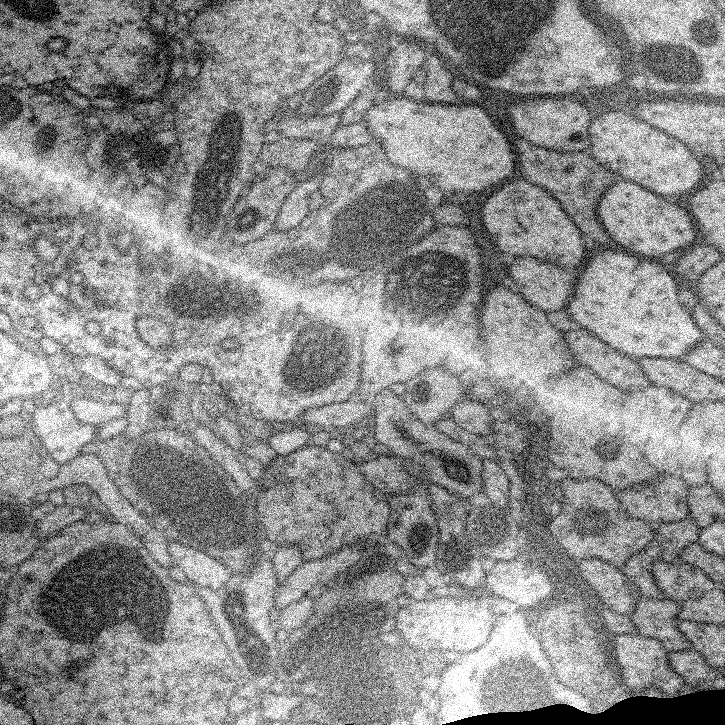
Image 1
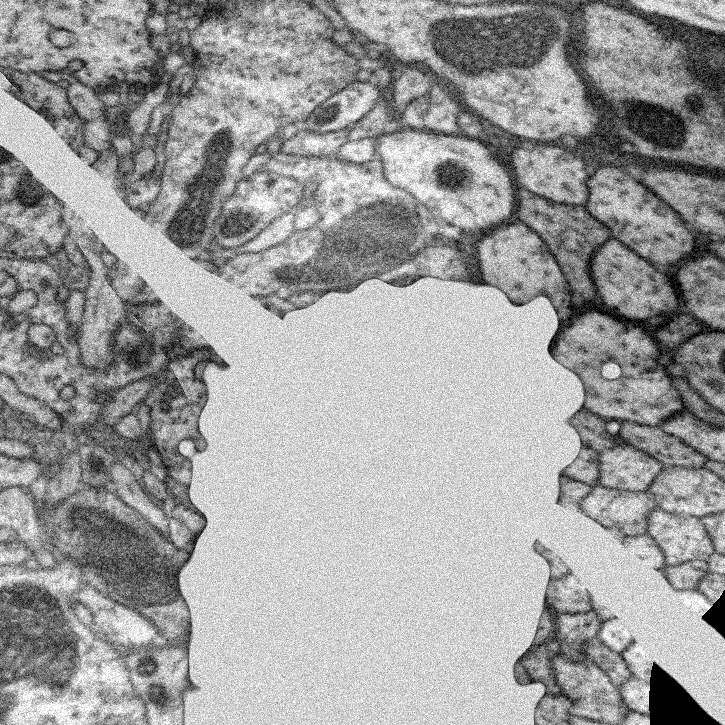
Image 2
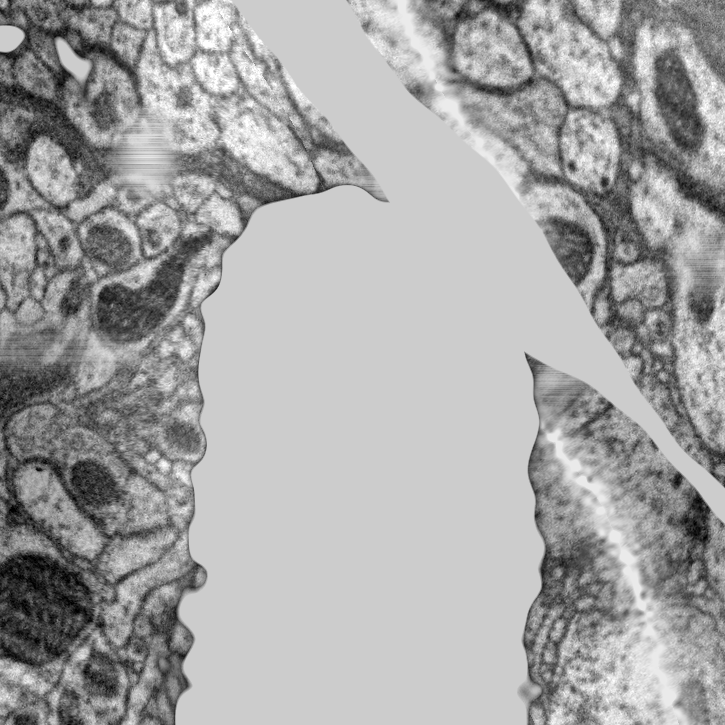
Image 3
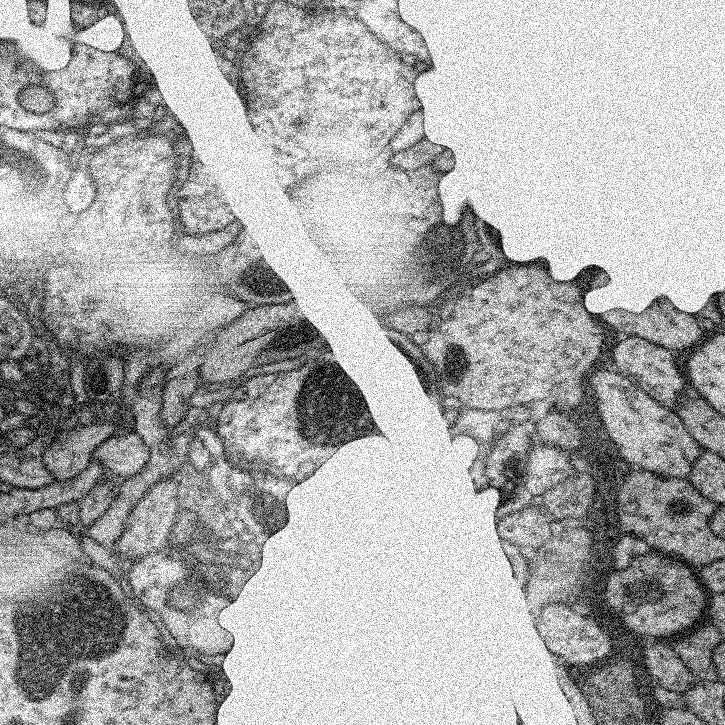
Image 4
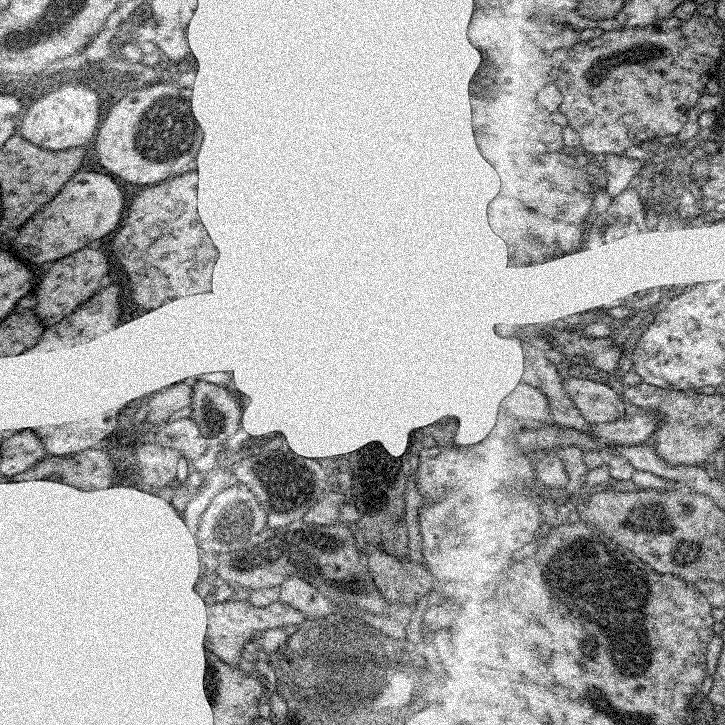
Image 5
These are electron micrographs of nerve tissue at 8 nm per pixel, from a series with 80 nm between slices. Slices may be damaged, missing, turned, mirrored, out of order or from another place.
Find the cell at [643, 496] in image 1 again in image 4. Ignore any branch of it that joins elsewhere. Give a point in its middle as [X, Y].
[719, 578]

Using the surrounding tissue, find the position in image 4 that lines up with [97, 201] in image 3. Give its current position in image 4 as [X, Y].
[542, 586]

